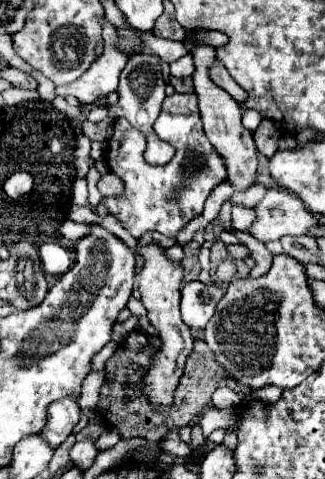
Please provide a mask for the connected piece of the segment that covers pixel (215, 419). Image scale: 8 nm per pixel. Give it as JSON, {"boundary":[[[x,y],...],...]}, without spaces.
{"boundary":[[[215,407],[206,410],[200,416],[203,436],[207,438],[215,428],[229,428],[237,422],[237,410],[235,408],[220,410]]]}

